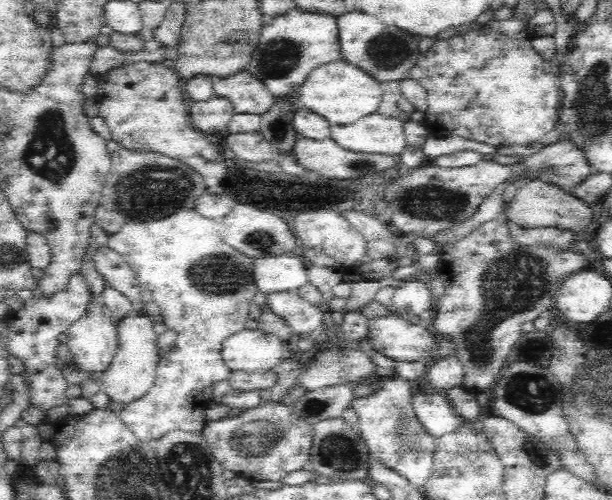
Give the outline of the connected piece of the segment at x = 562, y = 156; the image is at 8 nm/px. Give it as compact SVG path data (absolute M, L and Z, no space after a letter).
M561 139L549 146L537 148L521 163L532 168L552 168L549 175L536 175L543 180L553 180L570 193L573 187L582 183L595 172L587 152L575 145L571 139Z

